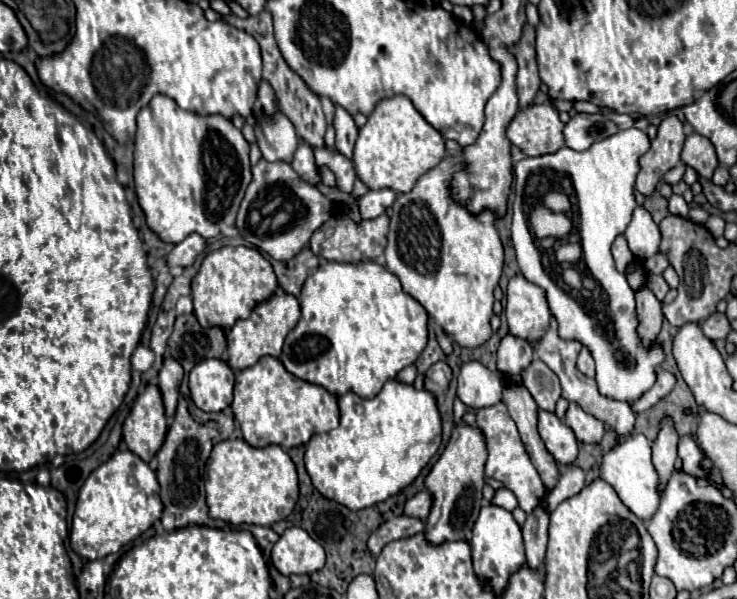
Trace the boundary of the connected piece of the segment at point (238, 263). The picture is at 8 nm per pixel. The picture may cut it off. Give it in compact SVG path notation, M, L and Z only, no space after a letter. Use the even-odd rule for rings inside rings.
M224 246L202 260L202 266L192 280L194 314L204 328L232 328L236 320L248 318L256 304L270 298L276 288L278 282L272 264L256 248Z

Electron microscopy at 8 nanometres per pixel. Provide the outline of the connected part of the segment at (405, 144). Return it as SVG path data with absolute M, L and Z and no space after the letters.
M392 96L380 100L374 112L368 116L368 122L360 128L352 160L358 178L370 190L390 188L400 194L410 192L416 180L434 168L444 156L446 148L442 134L422 118L408 98Z

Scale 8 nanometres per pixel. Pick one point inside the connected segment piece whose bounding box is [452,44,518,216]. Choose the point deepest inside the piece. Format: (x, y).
(485, 183)

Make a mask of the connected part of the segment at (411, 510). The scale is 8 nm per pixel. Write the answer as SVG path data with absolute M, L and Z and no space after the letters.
M422 490L422 492L418 492L414 498L410 498L406 502L404 514L420 518L420 520L426 520L430 510L432 510L432 494L428 490Z

